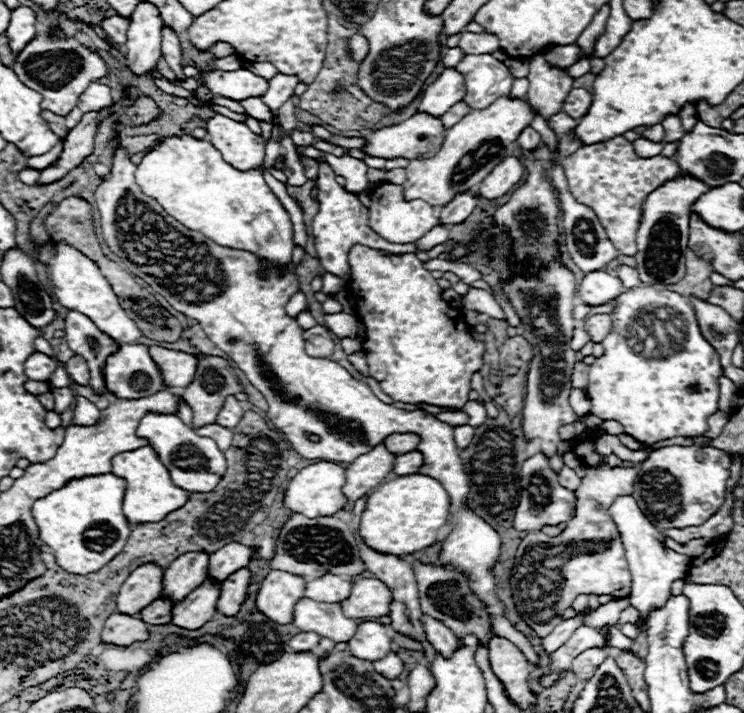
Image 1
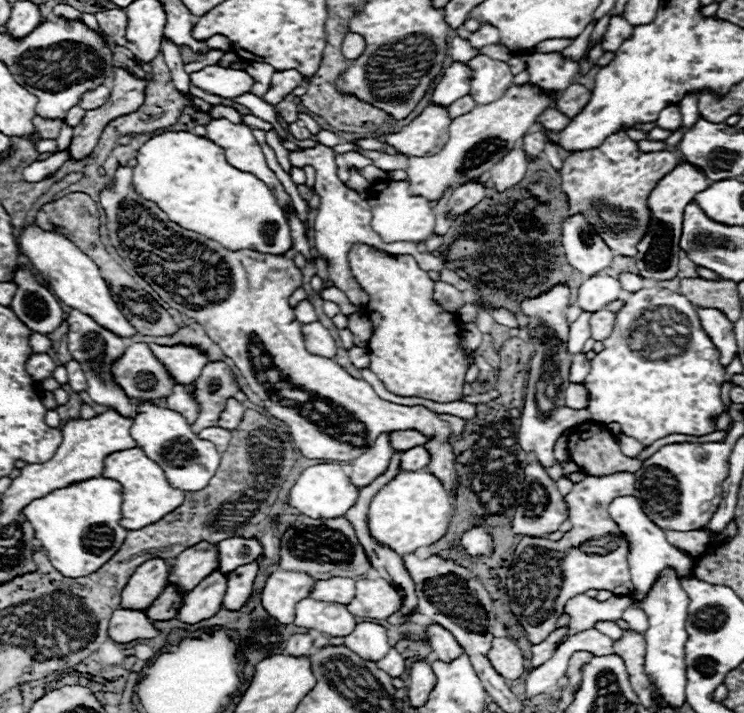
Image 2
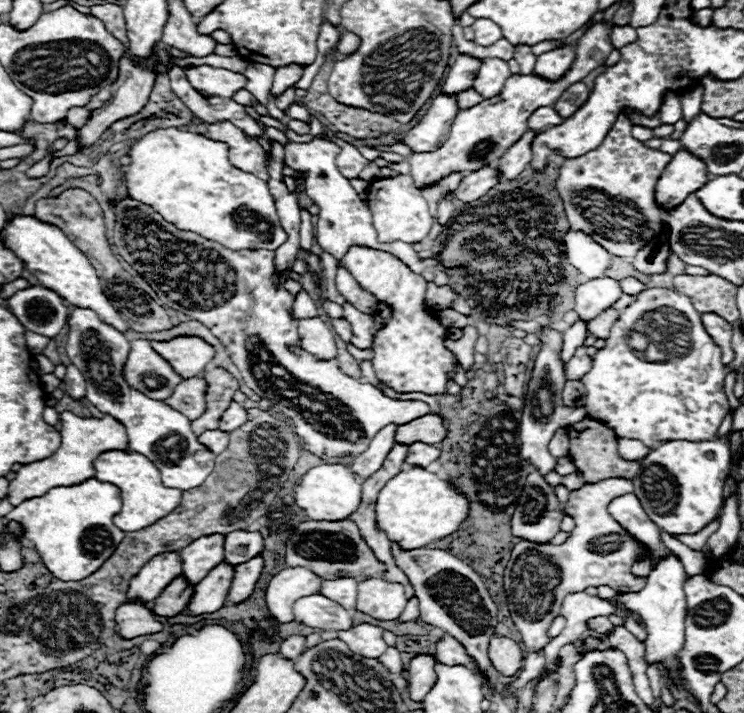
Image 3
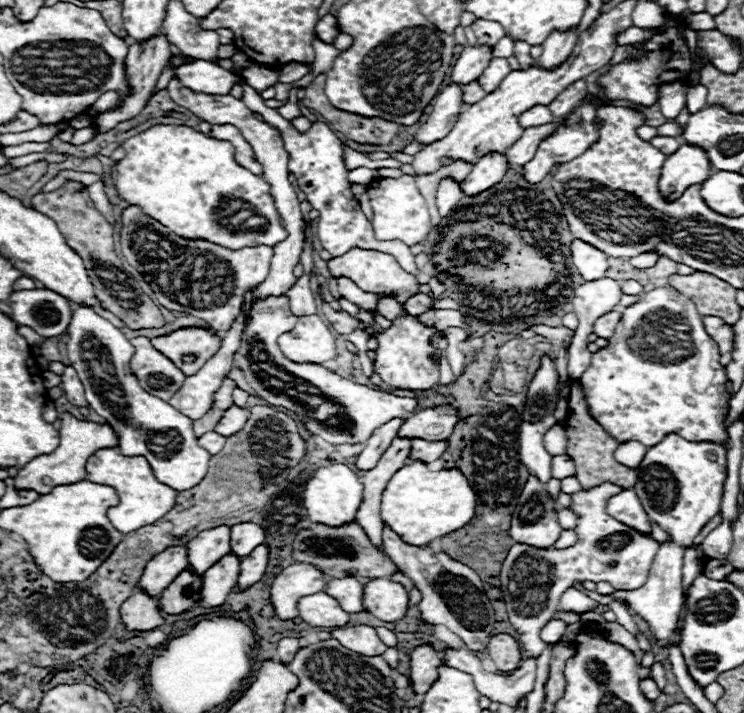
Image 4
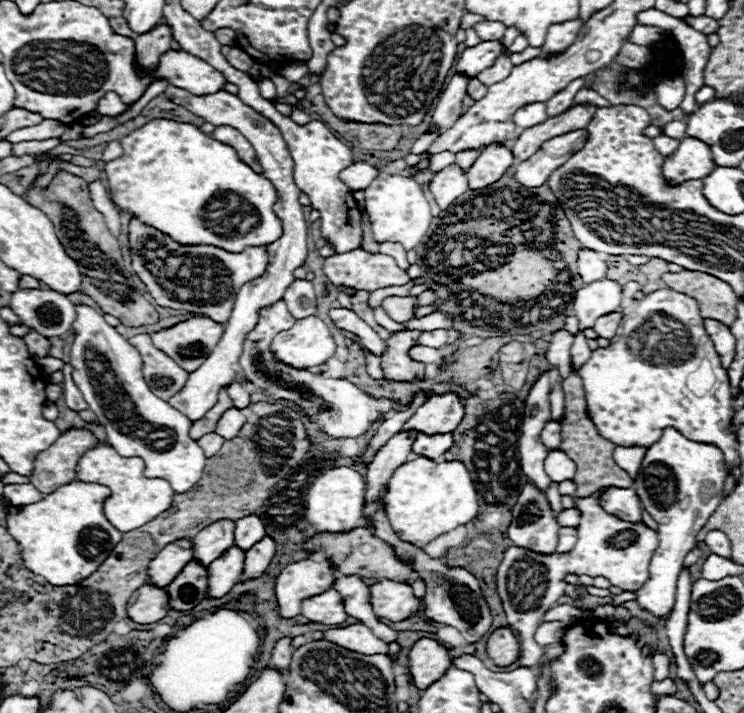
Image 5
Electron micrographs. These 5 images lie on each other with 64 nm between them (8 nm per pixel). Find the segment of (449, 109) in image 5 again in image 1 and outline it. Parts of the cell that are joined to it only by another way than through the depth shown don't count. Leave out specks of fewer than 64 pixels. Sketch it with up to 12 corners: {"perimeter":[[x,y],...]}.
{"perimeter":[[416,114],[364,136],[366,156],[412,160],[436,154],[440,118]]}

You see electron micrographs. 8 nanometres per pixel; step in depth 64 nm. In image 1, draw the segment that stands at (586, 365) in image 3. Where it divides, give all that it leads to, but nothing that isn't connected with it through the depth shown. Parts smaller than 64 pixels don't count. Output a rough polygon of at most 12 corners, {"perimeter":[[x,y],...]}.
{"perimeter":[[576,362],[571,376],[572,388],[588,390],[590,366]]}

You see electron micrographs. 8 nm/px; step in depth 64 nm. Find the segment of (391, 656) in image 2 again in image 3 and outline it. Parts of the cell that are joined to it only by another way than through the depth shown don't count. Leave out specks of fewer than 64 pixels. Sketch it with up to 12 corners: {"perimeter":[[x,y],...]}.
{"perimeter":[[390,646],[380,664],[390,674],[402,672],[400,652]]}

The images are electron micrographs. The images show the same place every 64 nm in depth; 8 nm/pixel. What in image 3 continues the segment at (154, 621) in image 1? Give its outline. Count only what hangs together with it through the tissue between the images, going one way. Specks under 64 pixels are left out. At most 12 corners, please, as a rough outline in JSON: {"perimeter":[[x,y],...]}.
{"perimeter":[[182,576],[154,600],[156,616],[180,614],[194,594]]}

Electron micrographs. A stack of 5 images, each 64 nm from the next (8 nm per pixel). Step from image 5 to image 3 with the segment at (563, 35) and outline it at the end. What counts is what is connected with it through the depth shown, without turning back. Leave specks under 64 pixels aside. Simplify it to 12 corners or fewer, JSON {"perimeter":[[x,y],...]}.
{"perimeter":[[572,46],[536,58],[534,74],[562,78],[576,54]]}

